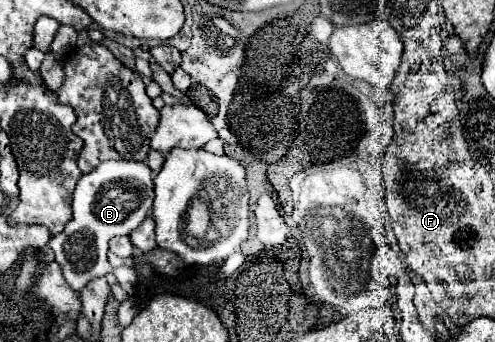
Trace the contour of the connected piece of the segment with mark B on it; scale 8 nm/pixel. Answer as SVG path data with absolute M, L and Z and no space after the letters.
M106 161L100 163L94 171L88 175L82 175L78 181L74 195L72 195L72 209L74 219L66 223L64 231L50 239L50 247L40 251L38 256L26 256L20 263L20 273L16 277L16 291L22 295L30 293L32 289L34 273L40 263L49 263L55 260L60 263L66 283L80 293L82 287L96 279L104 277L106 273L115 275L120 286L129 294L136 293L138 276L133 268L132 257L118 257L110 251L110 239L112 237L128 237L130 231L134 231L150 213L152 201L154 201L154 183L152 183L152 171L146 163L134 163L134 161Z

